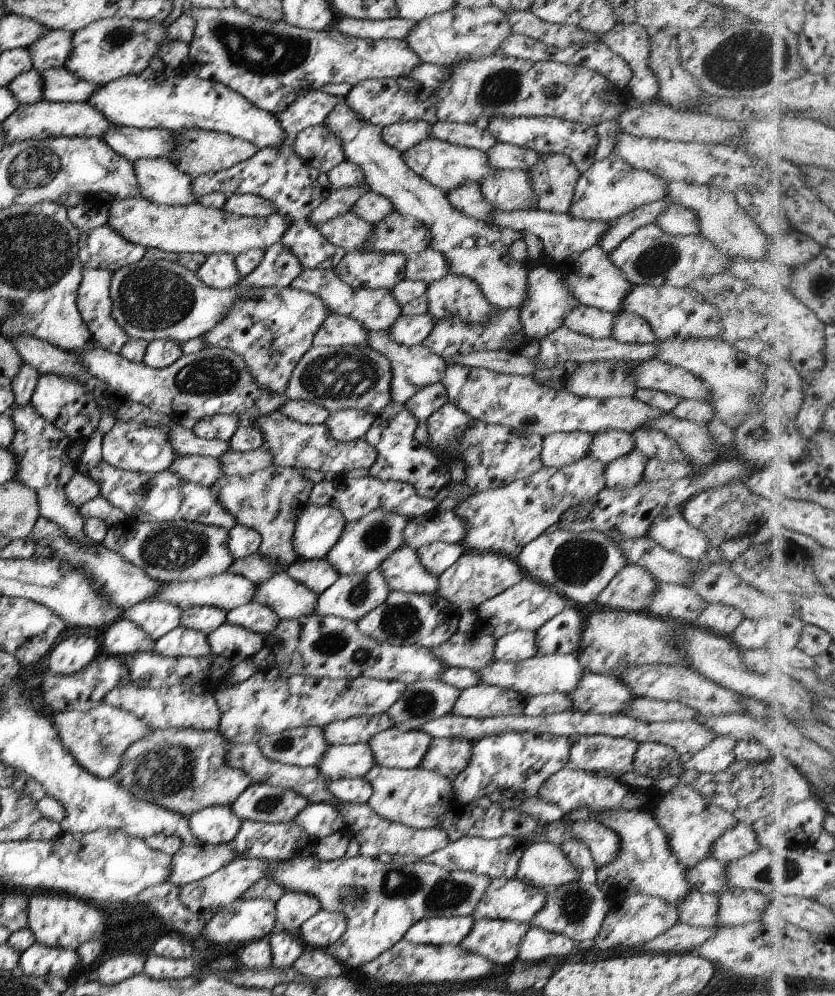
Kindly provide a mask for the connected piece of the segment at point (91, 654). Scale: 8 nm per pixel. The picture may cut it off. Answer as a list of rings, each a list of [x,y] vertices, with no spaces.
[[[70,636],[53,646],[47,656],[50,674],[72,675],[88,666],[97,656],[97,642],[93,637]]]

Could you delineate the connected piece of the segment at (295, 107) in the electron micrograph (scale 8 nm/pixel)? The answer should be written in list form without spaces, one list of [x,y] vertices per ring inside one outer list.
[[[311,91],[289,103],[275,118],[287,136],[294,136],[305,127],[321,125],[329,111],[341,101],[341,96]]]

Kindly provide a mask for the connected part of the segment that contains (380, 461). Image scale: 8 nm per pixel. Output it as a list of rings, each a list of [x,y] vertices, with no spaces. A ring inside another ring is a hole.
[[[389,401],[373,416],[373,422],[363,436],[376,452],[373,464],[367,469],[367,476],[381,482],[399,481],[410,484],[420,497],[435,502],[445,498],[465,499],[475,493],[464,480],[463,483],[451,481],[447,463],[438,460],[427,447],[415,440],[413,430],[418,427],[419,421],[402,404]]]

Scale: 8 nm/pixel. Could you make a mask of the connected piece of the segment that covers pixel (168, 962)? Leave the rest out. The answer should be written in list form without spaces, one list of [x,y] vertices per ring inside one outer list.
[[[151,954],[145,958],[142,973],[153,980],[184,979],[193,972],[193,961],[191,956],[184,959],[172,959]]]

